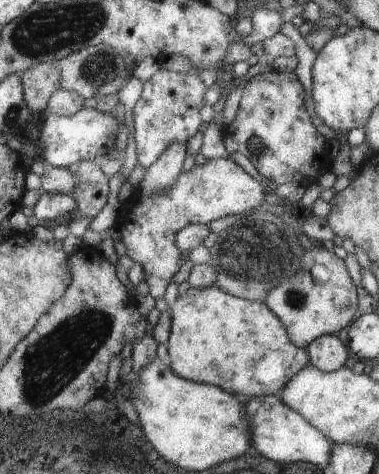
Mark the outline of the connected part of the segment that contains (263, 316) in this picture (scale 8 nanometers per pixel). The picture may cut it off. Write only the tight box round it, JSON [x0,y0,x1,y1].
[167,285,350,399]

